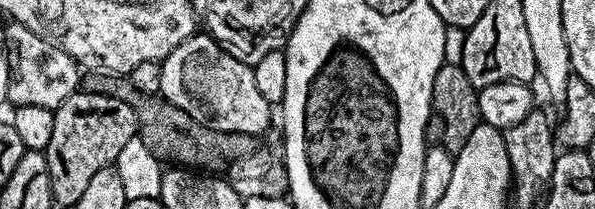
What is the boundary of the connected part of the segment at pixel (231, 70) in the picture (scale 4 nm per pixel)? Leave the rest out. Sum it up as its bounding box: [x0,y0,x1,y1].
[159,32,272,135]

